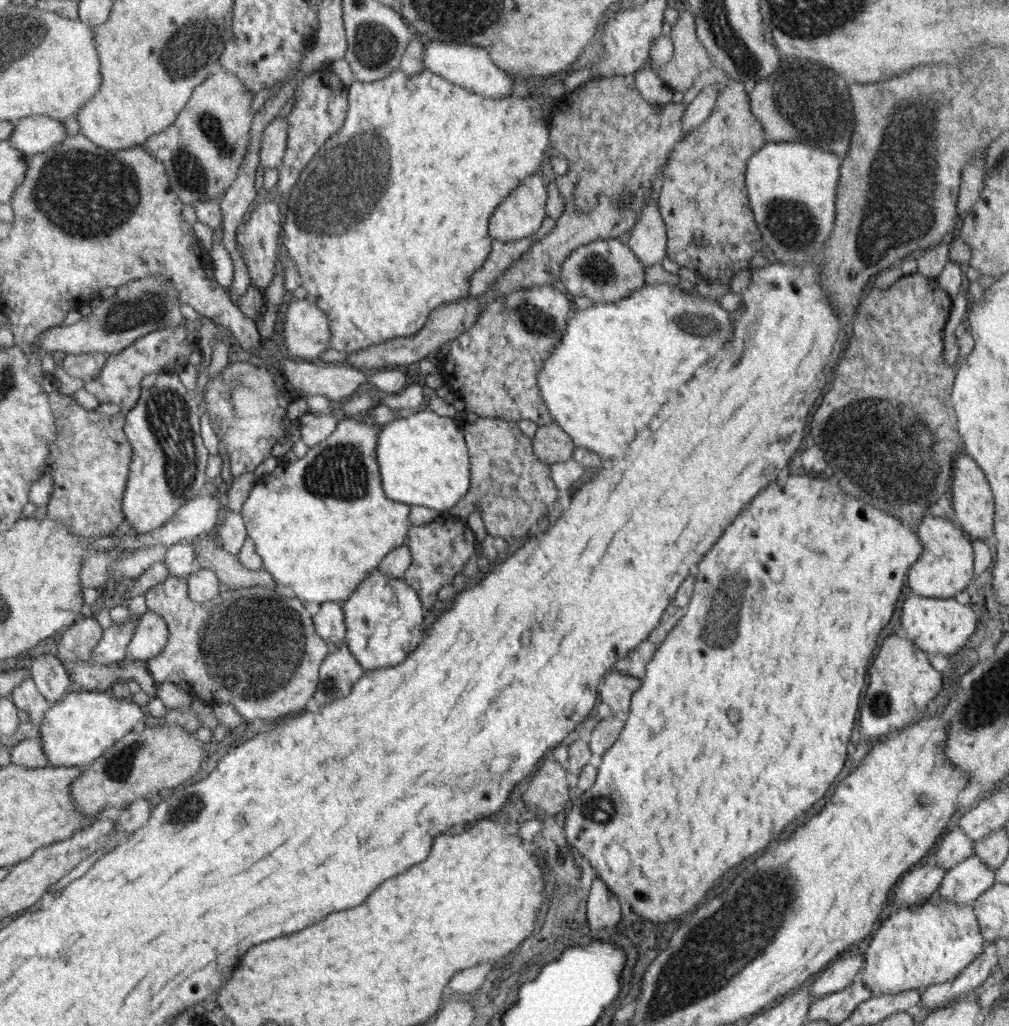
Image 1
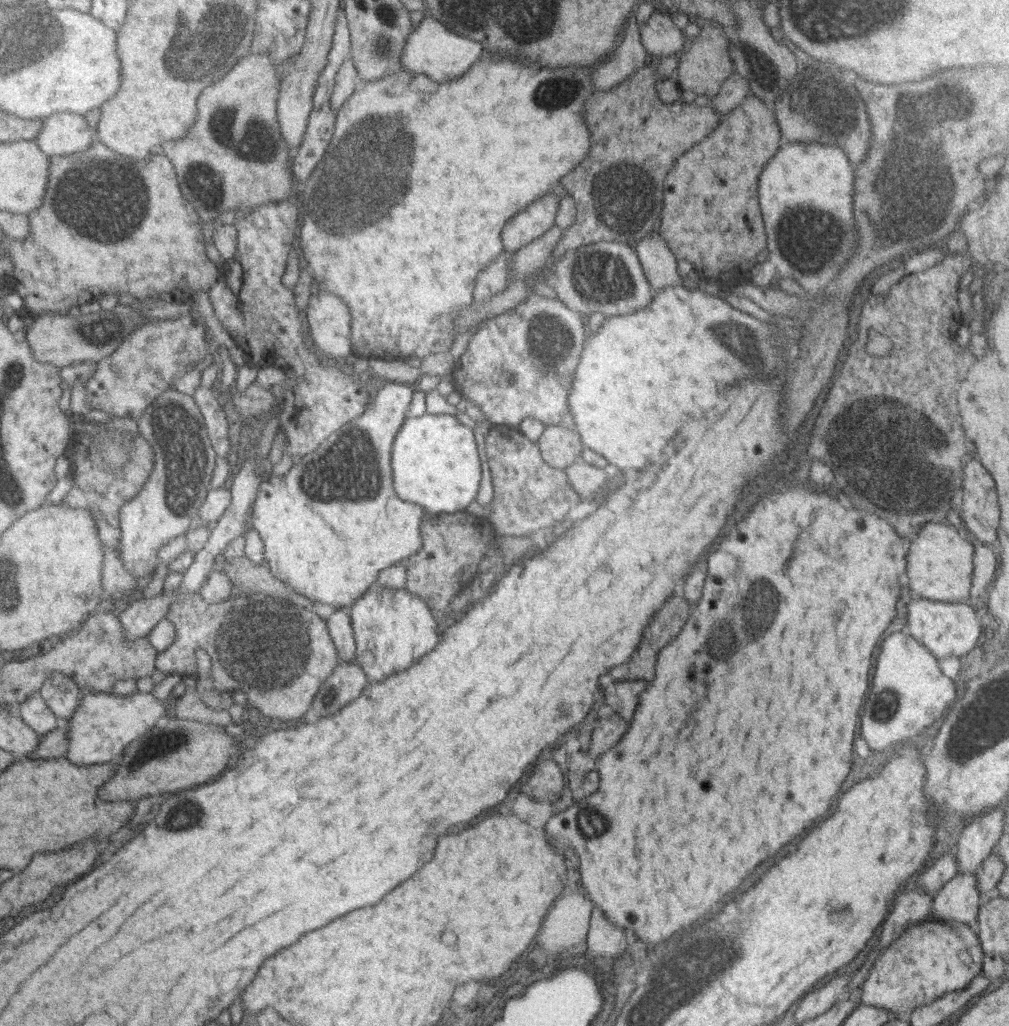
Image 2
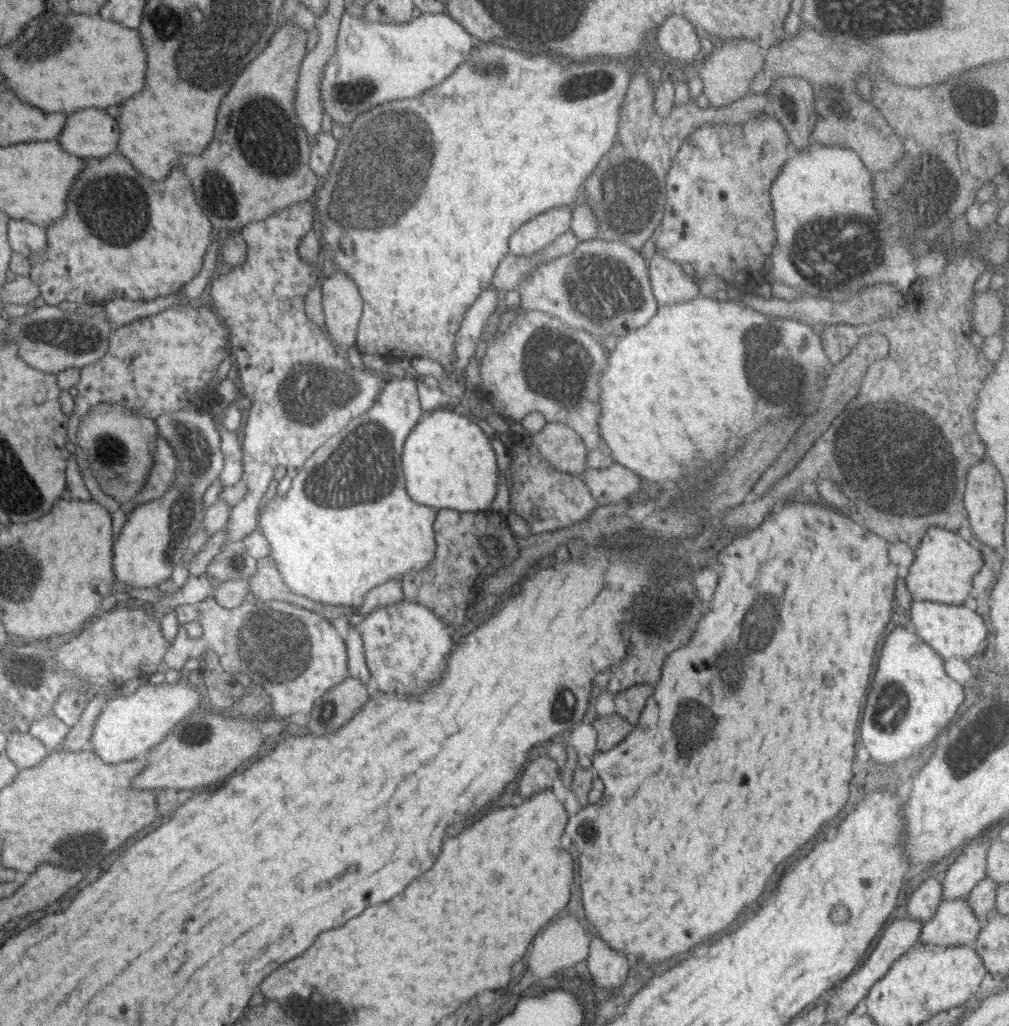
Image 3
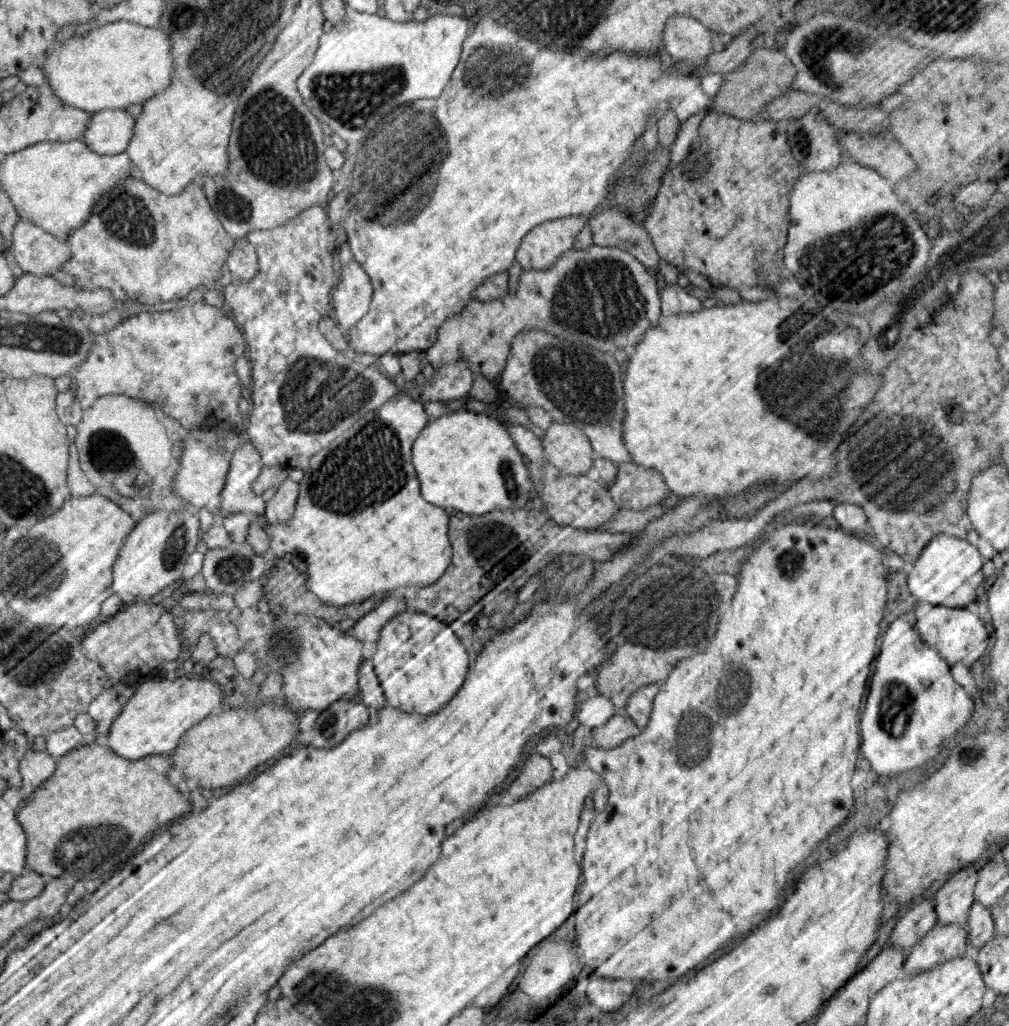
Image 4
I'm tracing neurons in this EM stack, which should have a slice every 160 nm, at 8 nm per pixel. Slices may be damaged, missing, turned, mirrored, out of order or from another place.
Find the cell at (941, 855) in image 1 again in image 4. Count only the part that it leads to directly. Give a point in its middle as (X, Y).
(913, 927)

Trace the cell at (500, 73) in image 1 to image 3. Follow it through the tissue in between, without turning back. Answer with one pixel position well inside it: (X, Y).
(373, 62)

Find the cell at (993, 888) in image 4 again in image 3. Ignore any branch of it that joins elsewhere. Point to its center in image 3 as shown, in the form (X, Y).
(1006, 862)

